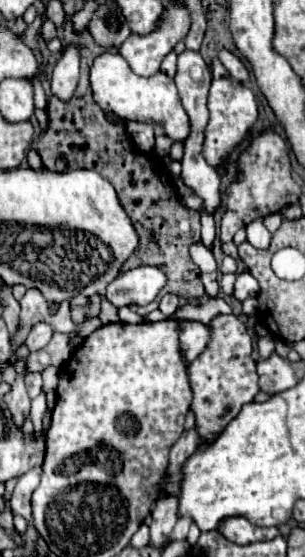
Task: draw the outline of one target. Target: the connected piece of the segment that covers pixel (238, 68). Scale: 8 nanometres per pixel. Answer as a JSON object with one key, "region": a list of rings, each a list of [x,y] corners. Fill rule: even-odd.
{"region":[[[222,49],[222,51],[218,53],[218,59],[220,59],[220,63],[228,69],[228,73],[230,73],[232,79],[238,79],[238,81],[244,83],[244,85],[248,83],[248,69],[244,67],[244,63],[242,63],[234,53]]]}

